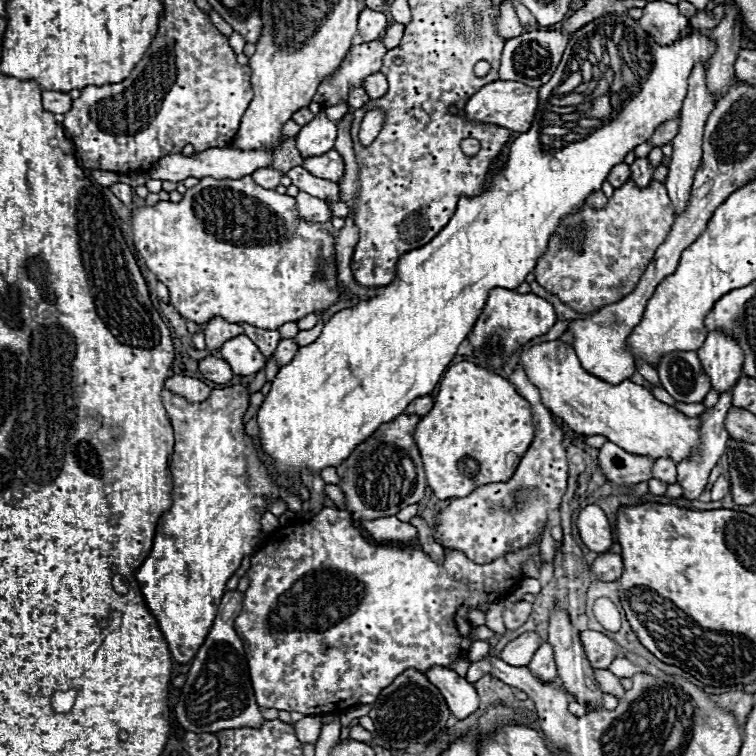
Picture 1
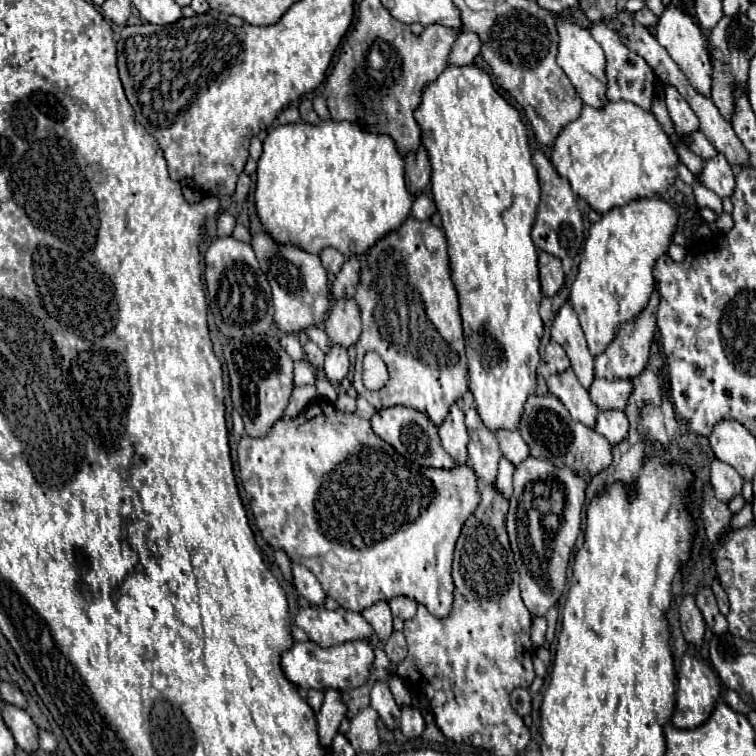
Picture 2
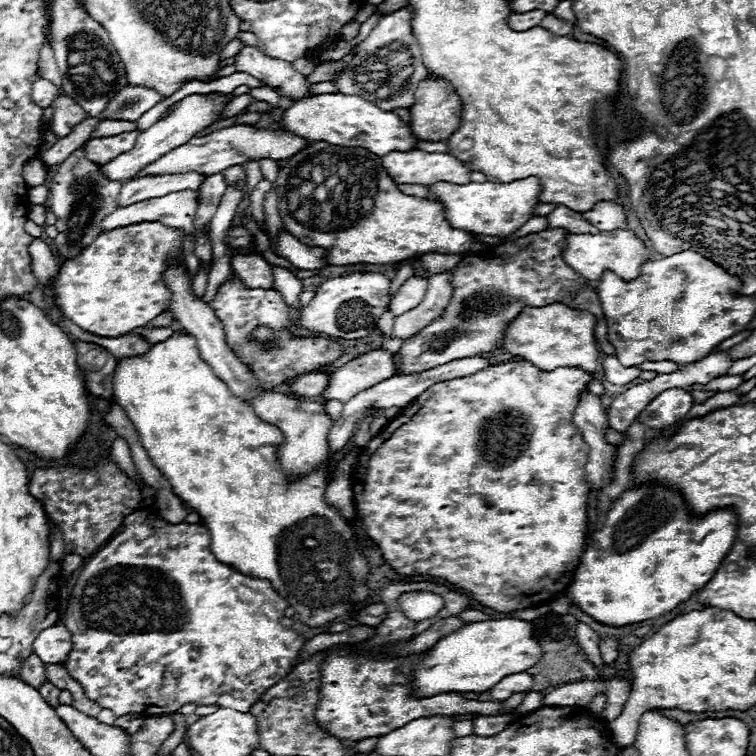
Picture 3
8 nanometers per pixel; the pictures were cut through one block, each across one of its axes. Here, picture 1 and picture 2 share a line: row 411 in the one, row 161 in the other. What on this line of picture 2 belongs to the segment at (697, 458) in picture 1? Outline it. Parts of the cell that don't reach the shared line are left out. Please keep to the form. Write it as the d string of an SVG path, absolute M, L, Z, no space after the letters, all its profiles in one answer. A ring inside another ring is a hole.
M716 154L716 158L706 162L702 176L700 176L700 182L706 188L710 188L712 192L716 192L720 198L732 196L736 180L734 180L734 170L724 154Z

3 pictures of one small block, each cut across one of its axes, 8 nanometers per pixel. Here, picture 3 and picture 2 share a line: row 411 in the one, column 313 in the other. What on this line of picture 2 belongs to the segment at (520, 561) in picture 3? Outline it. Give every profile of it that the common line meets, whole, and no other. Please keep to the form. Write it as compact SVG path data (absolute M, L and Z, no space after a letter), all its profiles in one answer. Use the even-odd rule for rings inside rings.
M316 398L294 420L284 420L284 418L278 420L272 426L272 430L266 434L266 438L242 436L242 440L238 442L238 470L240 470L244 490L248 494L250 510L254 514L256 526L258 526L260 534L264 536L264 540L272 548L284 548L292 562L304 564L318 578L326 596L334 598L342 608L352 610L352 612L362 612L364 608L372 606L376 600L390 600L394 596L408 596L408 598L416 600L418 604L424 604L428 608L428 612L434 614L436 618L446 618L450 614L452 602L454 602L454 582L452 582L452 574L450 574L452 572L454 546L456 546L456 540L460 536L460 530L462 530L466 518L476 510L476 504L480 502L480 496L478 496L478 490L476 490L478 480L476 480L472 468L468 468L466 464L456 466L452 470L420 468L418 464L412 464L412 462L404 460L390 444L380 440L372 432L368 420L358 418L356 414L344 416L342 412L336 412L336 406L330 404L328 400Z

